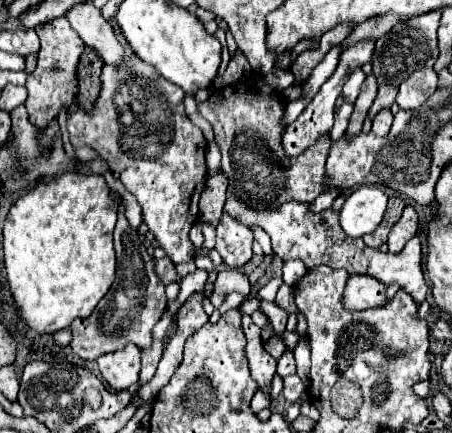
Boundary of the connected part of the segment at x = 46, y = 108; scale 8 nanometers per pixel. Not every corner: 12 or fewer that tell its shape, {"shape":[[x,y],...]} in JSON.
{"shape":[[68,18],[34,28],[28,118],[46,126],[76,96],[84,52]]}

